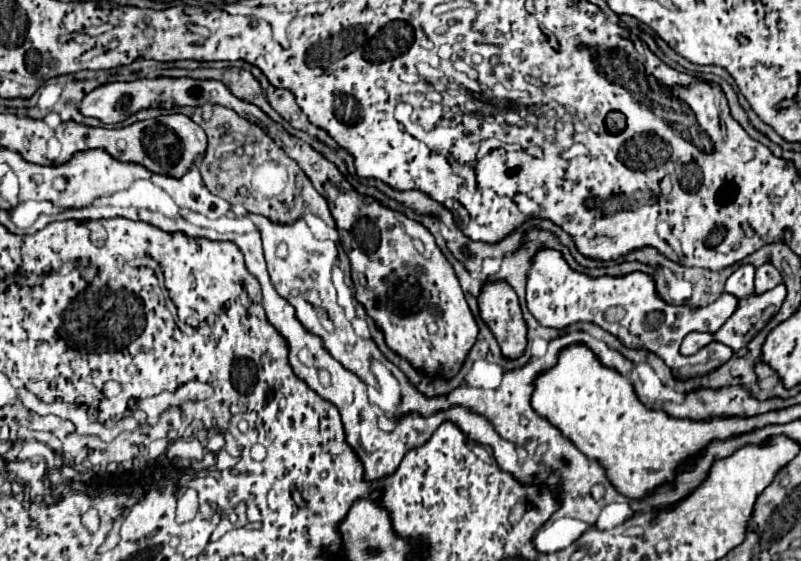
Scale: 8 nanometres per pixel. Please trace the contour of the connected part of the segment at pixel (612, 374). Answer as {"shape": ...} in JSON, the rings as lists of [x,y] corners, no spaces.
{"shape":[[[582,345],[566,347],[558,363],[536,379],[532,407],[556,425],[588,459],[596,459],[604,467],[608,481],[628,499],[644,499],[656,487],[672,483],[676,469],[700,457],[710,441],[724,441],[766,427],[766,413],[748,419],[690,423],[688,419],[670,419],[666,413],[648,411],[638,401],[630,381],[618,371],[602,367],[598,357]]]}

